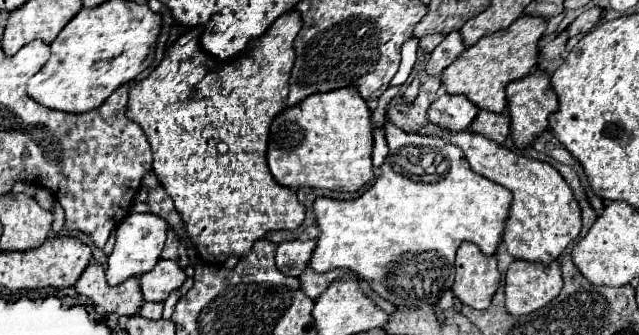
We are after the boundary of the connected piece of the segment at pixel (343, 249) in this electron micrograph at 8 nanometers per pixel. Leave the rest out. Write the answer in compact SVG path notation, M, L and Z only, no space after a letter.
M386 121L386 141L390 153L382 165L382 175L362 197L354 201L316 199L316 225L322 233L310 259L310 267L316 273L332 269L356 271L372 291L396 307L428 307L452 287L454 255L462 241L476 243L486 255L496 253L508 219L512 193L506 187L474 173L462 149L444 143L440 137L404 133Z

